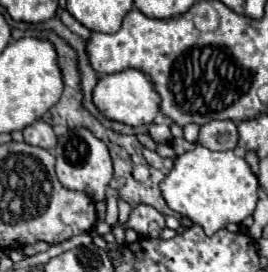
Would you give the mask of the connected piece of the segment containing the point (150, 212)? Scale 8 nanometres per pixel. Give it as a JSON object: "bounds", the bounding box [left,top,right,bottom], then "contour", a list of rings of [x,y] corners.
{"bounds":[125,204,165,238],"contour":[[[139,204],[131,210],[125,228],[133,228],[141,238],[159,238],[159,234],[165,230],[165,216],[151,206]]]}

